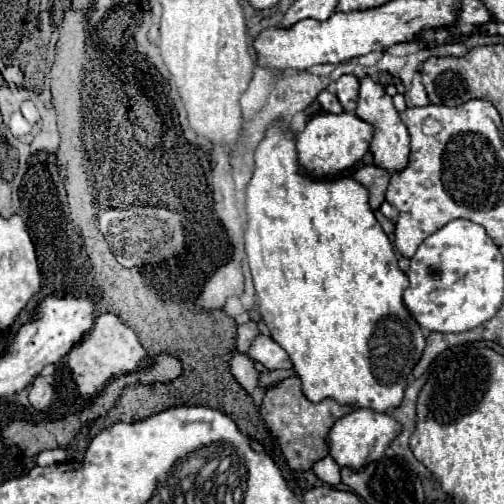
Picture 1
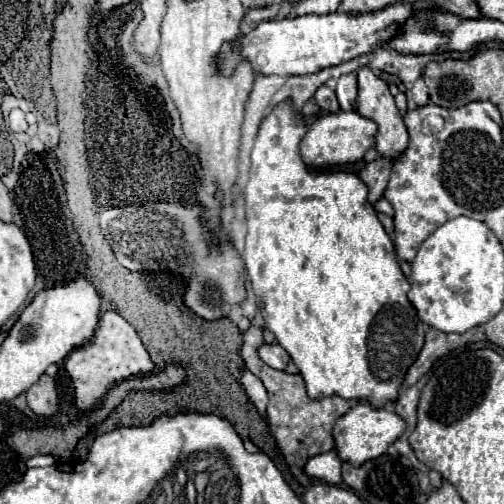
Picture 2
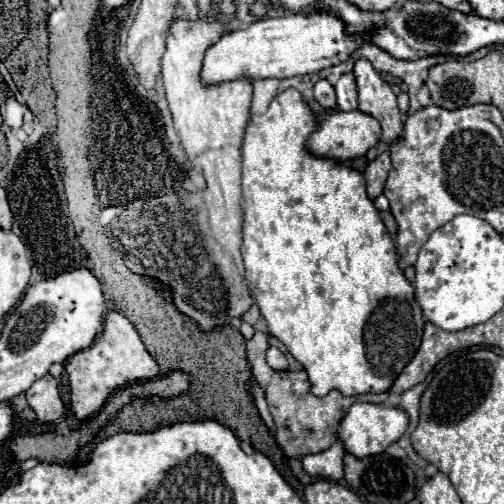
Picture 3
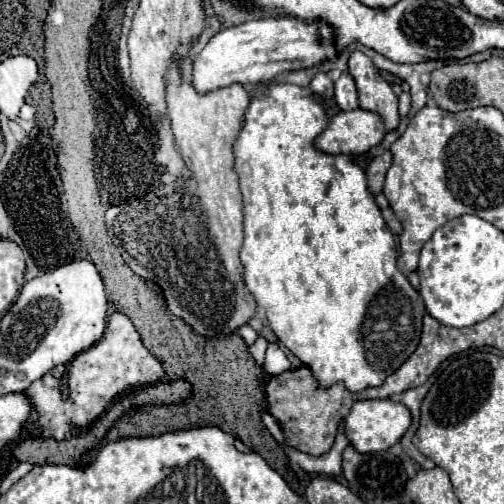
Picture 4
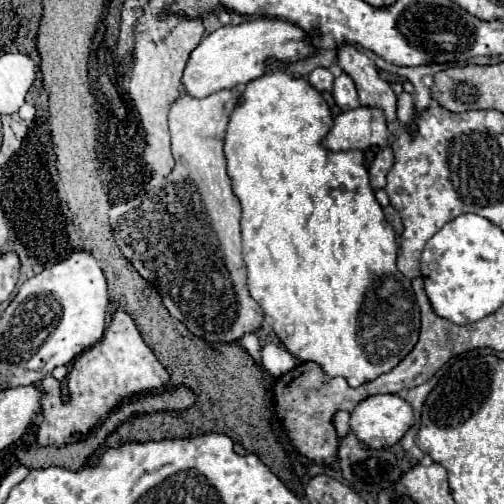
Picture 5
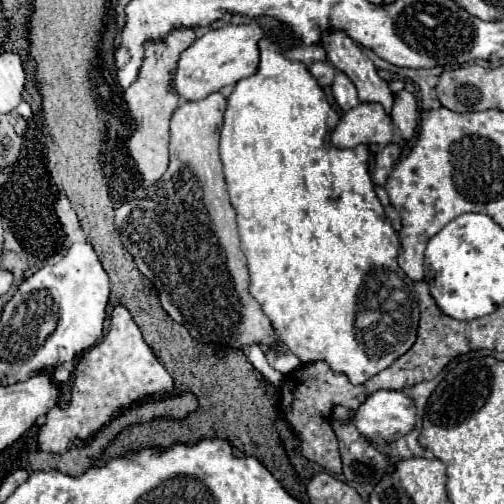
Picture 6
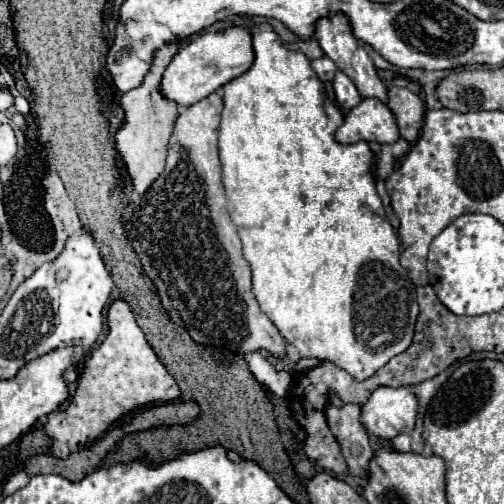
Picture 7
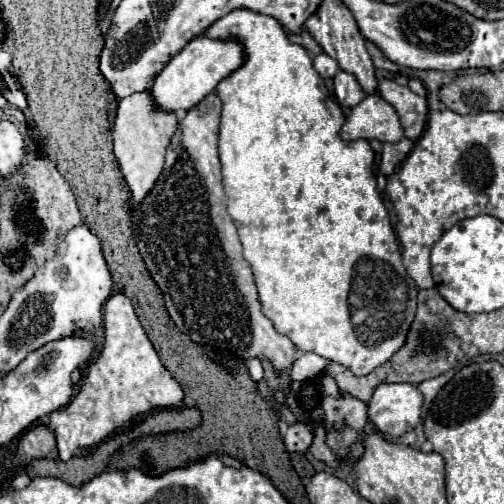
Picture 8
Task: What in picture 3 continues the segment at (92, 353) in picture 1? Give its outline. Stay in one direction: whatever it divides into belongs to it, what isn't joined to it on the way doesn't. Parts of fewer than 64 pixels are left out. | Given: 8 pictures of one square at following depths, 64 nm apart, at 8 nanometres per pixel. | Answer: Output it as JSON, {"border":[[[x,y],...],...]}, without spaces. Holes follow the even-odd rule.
{"border":[[[120,312],[106,314],[104,332],[94,340],[90,348],[76,352],[66,362],[66,372],[70,380],[70,410],[80,421],[100,412],[100,408],[106,404],[106,398],[116,392],[116,388],[124,388],[124,384],[130,382],[154,380],[156,376],[160,376],[156,360],[144,348],[130,320],[124,318]]]}

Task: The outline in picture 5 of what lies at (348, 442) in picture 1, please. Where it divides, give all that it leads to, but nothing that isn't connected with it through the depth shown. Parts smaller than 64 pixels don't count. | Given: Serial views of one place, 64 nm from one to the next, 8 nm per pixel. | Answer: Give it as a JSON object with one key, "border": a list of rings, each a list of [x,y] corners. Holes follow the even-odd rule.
{"border":[[[376,394],[366,398],[354,408],[350,418],[350,430],[354,430],[358,440],[372,450],[394,446],[412,424],[414,424],[412,406],[398,394]]]}

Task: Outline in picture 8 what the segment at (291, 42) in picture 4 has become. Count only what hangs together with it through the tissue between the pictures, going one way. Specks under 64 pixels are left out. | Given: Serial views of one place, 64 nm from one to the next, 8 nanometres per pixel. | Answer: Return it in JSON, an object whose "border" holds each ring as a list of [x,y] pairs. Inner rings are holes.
{"border":[[[196,36],[188,42],[154,78],[150,96],[156,108],[164,112],[180,112],[194,108],[204,96],[214,92],[216,84],[232,74],[244,62],[242,46],[236,40],[212,40],[206,36]]]}

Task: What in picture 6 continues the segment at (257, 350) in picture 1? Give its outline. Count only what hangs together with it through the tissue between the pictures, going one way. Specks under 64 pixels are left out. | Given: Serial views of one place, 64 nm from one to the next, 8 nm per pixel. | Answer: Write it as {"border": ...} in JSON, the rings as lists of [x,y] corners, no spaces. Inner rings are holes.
{"border":[[[272,348],[266,352],[266,358],[268,358],[268,364],[272,368],[280,370],[282,374],[290,374],[292,370],[296,370],[302,364],[294,354],[280,354],[280,352],[272,350]]]}

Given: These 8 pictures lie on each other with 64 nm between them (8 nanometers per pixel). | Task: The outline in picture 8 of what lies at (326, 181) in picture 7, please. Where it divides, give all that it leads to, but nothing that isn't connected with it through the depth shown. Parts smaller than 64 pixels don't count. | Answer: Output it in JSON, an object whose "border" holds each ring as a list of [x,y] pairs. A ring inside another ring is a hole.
{"border":[[[238,8],[232,10],[230,14],[222,16],[220,20],[212,22],[206,30],[204,36],[214,38],[214,40],[236,40],[244,48],[244,64],[226,76],[218,84],[218,96],[222,100],[222,120],[219,125],[218,153],[222,162],[222,176],[224,176],[224,190],[228,196],[228,214],[232,216],[240,242],[244,246],[244,258],[250,262],[256,286],[258,286],[258,296],[262,304],[262,312],[272,320],[274,328],[288,336],[300,352],[314,352],[318,356],[324,356],[332,362],[338,362],[352,370],[356,376],[366,376],[374,368],[382,366],[394,352],[400,350],[404,344],[404,338],[408,334],[408,328],[414,320],[416,314],[416,294],[418,288],[414,280],[408,276],[402,258],[400,258],[400,248],[398,240],[392,232],[388,212],[382,204],[382,198],[376,190],[376,176],[374,176],[374,150],[370,148],[368,140],[352,140],[346,142],[340,138],[340,128],[344,124],[344,114],[340,106],[330,98],[328,88],[316,68],[312,66],[312,56],[304,46],[292,44],[282,28],[282,24],[266,14],[252,12],[248,8]]]}

